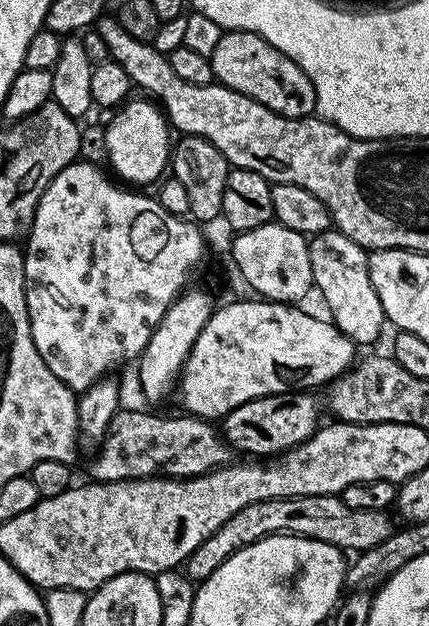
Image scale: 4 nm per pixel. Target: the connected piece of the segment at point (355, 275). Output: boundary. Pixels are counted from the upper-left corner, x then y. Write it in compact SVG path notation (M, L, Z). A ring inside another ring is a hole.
M334 228L314 235L309 242L309 260L313 260L315 277L314 289L317 294L319 290L320 296L323 297L323 302L331 313L330 321L359 348L373 345L378 340L383 326L385 327L381 300L377 300L373 280L369 280L367 255L368 251L362 246Z

